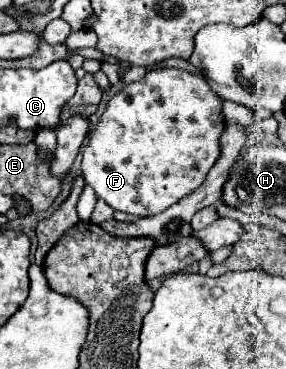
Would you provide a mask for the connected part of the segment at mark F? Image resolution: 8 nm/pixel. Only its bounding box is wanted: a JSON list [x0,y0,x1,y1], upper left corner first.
[81,69,225,217]

